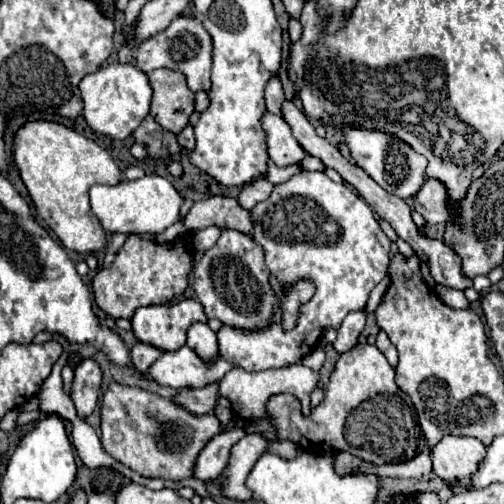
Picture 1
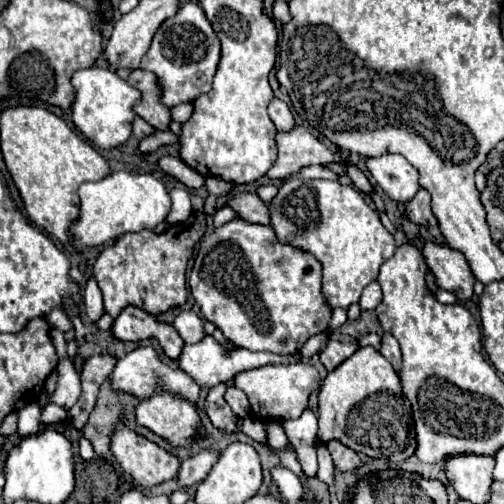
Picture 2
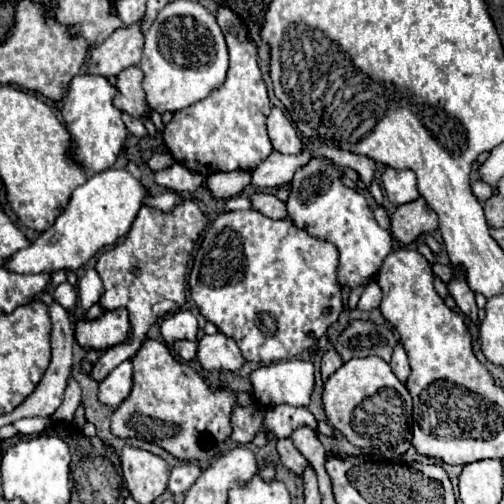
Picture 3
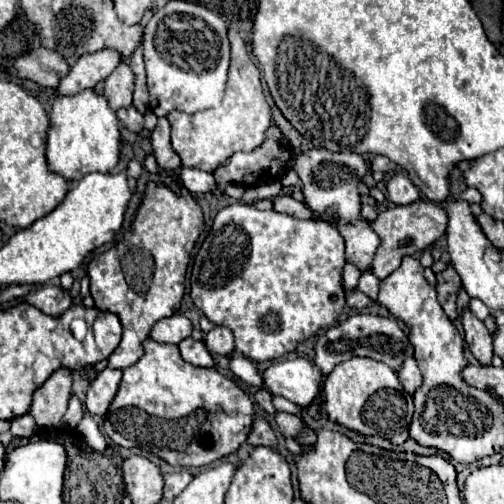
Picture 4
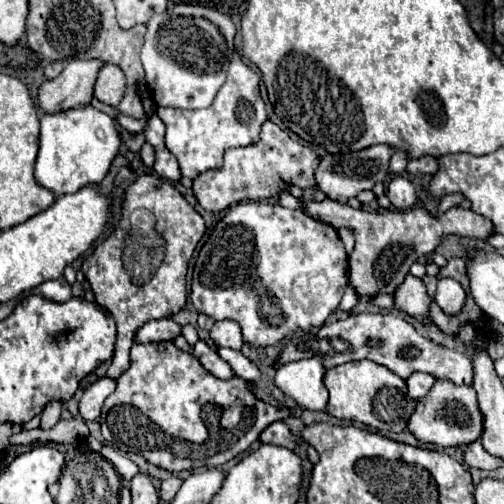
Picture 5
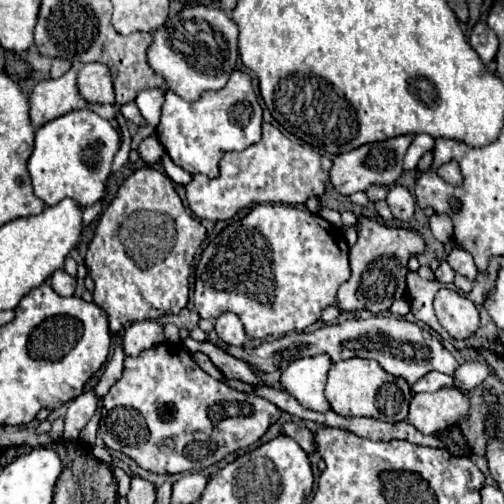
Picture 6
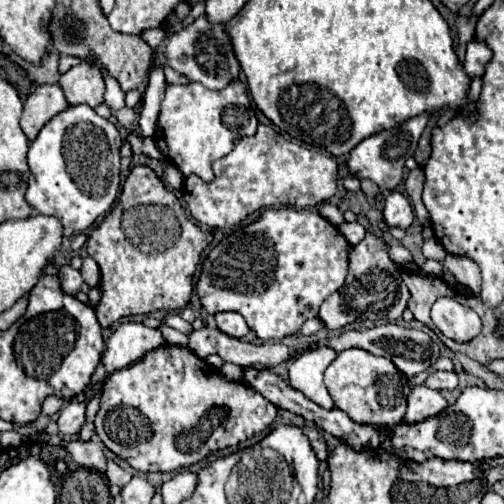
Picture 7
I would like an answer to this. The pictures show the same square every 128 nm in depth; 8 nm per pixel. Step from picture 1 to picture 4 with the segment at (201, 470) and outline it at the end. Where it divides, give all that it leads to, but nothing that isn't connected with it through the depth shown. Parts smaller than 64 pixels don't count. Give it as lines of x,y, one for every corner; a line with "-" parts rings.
186,470
174,472
174,474
166,474
164,476
164,482
166,482
166,486
164,486
164,498
174,500
192,482
192,478
194,476
190,472
186,472

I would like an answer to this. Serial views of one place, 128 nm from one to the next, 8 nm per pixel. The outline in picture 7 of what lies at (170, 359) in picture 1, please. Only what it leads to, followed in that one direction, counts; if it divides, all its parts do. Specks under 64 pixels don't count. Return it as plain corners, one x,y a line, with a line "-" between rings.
220,312
220,314
216,314
216,324
218,324
220,332
224,332
232,338
244,338
250,332
246,320
238,312

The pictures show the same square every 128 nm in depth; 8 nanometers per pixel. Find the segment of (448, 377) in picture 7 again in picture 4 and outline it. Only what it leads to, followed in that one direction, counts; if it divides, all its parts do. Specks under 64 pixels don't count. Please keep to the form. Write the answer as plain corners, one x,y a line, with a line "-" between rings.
404,358
404,364
398,370
398,378
408,394
412,394
422,384
422,374
420,374
414,358

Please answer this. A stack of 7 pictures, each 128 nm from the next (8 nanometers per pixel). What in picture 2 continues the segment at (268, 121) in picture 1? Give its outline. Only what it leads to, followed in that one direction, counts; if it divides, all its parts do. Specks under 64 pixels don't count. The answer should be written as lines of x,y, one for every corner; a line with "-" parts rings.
294,126
288,132
276,132
276,144
278,160
266,174
272,180
284,180
296,174
302,166
348,160
346,152
320,142
304,126

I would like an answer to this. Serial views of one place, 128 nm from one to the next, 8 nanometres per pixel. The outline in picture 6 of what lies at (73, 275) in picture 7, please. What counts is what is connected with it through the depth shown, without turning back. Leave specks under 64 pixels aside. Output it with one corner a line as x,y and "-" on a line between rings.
56,270
56,272
50,276
48,284
52,286
52,290
54,290
56,294
60,294
60,296
72,296
72,294
74,294
76,280
74,280
70,274
66,274
64,270

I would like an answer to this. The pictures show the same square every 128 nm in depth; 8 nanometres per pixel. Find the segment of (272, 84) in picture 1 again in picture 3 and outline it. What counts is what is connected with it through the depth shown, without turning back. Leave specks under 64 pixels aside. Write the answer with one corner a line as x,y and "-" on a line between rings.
276,106
272,108
272,112
268,116
268,134
270,134
270,142
272,142
274,150
278,150
282,154
298,154
302,150
302,140
300,140
296,128
284,116
284,112

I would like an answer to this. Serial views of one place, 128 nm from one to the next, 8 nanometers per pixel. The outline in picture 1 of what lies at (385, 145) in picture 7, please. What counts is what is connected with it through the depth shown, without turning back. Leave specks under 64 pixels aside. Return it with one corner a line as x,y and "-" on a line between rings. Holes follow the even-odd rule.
298,172
288,182
276,184
270,198
264,202
258,202
250,210
250,214
252,214
252,234
250,236
264,250
264,262
270,272
270,286
276,292
276,296
282,298
286,294
286,290
292,288
292,284
296,284
300,280
310,280
316,288
312,300
308,300
300,306
300,316
296,320
296,328
292,328
292,330
282,328
282,318
280,318
282,310
280,308
274,312
272,324
268,324
268,328
246,330
246,328
222,326
218,330
220,356
236,368
242,368
246,372
258,372
258,370
268,370
268,368
284,368
284,366
300,362
306,354
316,350
316,344
320,342
322,332
326,328
338,330
348,312
364,310
372,288
388,272
390,240
382,232
372,208
364,202
364,198
360,198
352,186
332,182
324,172
-
320,212
326,214
328,218
332,218
336,224
320,224

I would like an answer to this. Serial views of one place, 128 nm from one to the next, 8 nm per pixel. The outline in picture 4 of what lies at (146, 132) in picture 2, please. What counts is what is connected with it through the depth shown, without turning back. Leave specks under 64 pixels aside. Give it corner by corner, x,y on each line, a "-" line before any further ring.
130,106
130,108
120,108
116,114
118,114
120,122
122,122
130,132
142,132
142,128
144,128
144,114
138,112
134,106

